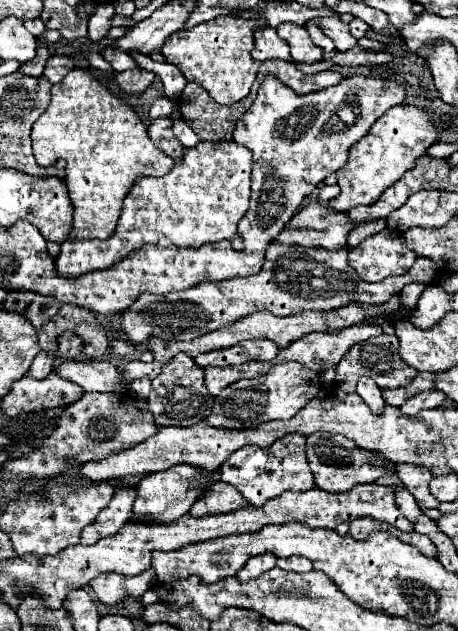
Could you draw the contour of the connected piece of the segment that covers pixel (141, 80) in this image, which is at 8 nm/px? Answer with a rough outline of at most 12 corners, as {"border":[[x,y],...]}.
{"border":[[124,70],[114,76],[128,94],[144,92],[154,74],[148,70]]}

